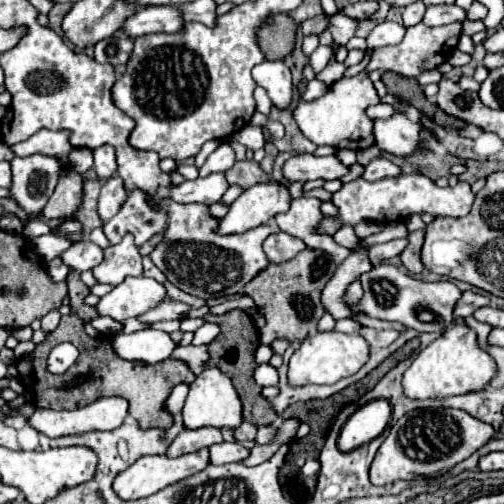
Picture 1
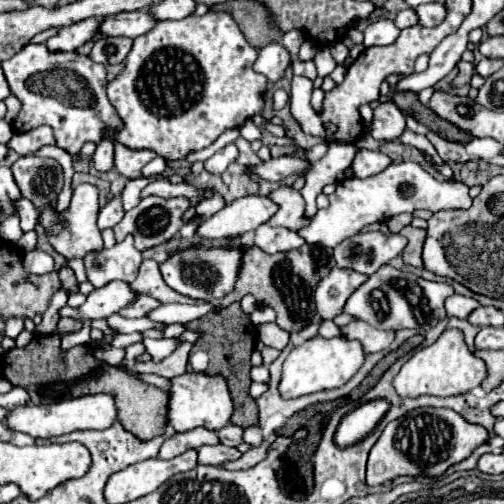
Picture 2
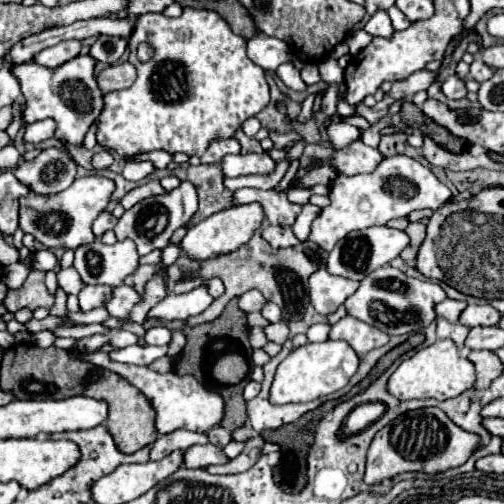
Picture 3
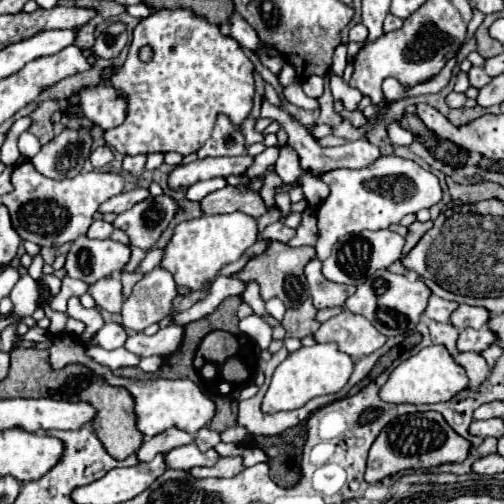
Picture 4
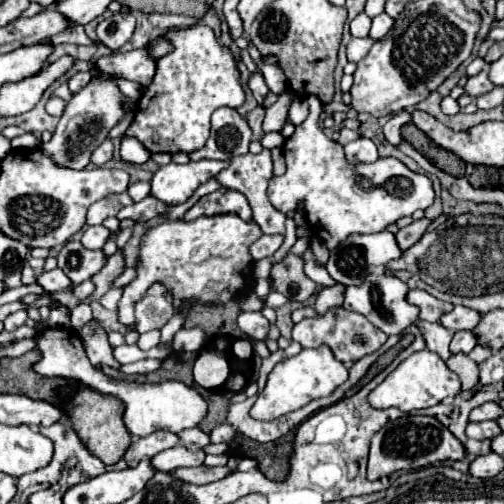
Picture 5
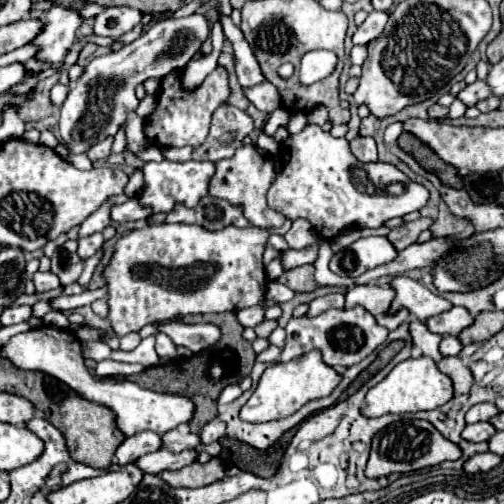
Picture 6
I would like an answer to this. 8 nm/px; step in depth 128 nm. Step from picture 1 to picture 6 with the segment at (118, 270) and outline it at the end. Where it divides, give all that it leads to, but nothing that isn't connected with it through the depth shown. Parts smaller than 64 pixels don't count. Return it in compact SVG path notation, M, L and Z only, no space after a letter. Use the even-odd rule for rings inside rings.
M68 240L60 250L52 254L52 272L60 278L62 286L76 282L84 270L84 260L76 254L76 240Z

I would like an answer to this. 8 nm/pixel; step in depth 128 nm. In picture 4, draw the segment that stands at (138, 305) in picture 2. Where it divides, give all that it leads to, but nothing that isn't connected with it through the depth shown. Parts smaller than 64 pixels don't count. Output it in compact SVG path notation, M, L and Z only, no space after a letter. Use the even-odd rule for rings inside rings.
M104 278L104 280L98 280L96 284L90 286L88 294L96 300L98 308L104 308L104 310L108 310L112 314L118 314L120 312L120 304L124 304L120 278Z

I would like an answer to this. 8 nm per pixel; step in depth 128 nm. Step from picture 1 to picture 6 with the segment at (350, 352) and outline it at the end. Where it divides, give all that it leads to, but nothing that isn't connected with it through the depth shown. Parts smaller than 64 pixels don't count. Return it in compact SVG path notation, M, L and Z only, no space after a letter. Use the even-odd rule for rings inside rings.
M316 350L304 354L296 360L290 360L290 362L272 364L266 368L266 372L262 374L262 378L258 382L258 388L254 390L250 400L244 404L244 408L240 410L240 418L246 422L254 422L254 424L280 420L280 418L290 416L292 412L300 410L306 402L328 396L340 384L340 380L342 380L342 376L334 368L328 368L328 364L324 364L320 352L316 352Z

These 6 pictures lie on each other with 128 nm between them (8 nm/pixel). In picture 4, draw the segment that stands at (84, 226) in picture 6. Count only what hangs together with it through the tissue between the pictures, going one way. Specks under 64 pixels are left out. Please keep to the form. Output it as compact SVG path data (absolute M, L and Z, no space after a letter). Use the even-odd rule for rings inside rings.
M136 188L136 190L122 192L122 194L118 194L118 196L110 198L110 200L106 200L106 202L104 202L104 204L102 204L98 210L100 210L102 214L106 214L106 212L120 214L120 212L130 210L134 204L142 202L142 200L144 200L144 198L148 198L148 196L150 196L148 188Z

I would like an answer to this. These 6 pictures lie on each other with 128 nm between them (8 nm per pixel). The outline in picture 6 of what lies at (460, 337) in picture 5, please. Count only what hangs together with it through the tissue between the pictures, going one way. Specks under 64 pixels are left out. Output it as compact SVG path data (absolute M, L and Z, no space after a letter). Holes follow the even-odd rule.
M444 336L440 342L440 352L442 356L458 356L462 350L462 344L458 340L458 336Z

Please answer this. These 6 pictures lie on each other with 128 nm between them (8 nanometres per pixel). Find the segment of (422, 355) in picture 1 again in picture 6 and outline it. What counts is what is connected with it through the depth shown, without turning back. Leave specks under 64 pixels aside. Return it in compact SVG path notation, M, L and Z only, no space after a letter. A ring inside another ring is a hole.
M428 356L420 358L408 358L400 364L394 366L394 370L374 388L368 390L366 402L368 406L362 410L364 416L376 418L384 414L404 414L404 412L418 412L418 410L432 410L442 404L446 404L454 396L452 380L444 376L438 368L436 362Z

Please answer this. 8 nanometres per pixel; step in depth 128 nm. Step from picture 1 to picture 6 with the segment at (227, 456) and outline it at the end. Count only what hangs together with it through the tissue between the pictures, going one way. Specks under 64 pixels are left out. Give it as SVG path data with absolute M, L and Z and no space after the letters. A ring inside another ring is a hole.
M160 448L160 452L146 454L136 460L138 468L146 474L160 474L164 470L180 470L192 462L198 460L196 450L184 450L184 452L168 452L166 448Z

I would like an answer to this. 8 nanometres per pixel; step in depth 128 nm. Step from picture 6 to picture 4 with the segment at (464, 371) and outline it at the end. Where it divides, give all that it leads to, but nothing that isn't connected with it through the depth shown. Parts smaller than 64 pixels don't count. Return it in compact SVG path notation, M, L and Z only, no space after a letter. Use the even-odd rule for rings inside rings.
M460 352L454 358L460 366L464 366L468 378L470 378L470 388L478 388L488 376L490 376L490 366L486 364L484 356L478 352Z

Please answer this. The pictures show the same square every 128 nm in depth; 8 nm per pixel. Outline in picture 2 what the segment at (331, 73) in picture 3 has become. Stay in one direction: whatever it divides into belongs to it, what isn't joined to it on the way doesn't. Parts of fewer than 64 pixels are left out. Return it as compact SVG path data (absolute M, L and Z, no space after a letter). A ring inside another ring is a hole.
M328 46L318 48L318 52L316 52L316 56L314 56L314 64L316 64L316 68L318 68L318 76L322 76L322 78L328 76L328 74L336 68L336 60L332 58Z

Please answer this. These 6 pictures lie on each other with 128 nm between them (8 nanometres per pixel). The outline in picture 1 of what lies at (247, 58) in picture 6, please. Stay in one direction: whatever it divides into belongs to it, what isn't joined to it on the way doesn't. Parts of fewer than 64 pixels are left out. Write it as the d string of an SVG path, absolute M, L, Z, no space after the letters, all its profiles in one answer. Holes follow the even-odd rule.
M380 156L366 166L366 172L364 172L362 178L376 182L376 180L382 180L382 178L388 178L388 176L400 176L400 174L402 174L402 170L396 164L392 164L390 160Z

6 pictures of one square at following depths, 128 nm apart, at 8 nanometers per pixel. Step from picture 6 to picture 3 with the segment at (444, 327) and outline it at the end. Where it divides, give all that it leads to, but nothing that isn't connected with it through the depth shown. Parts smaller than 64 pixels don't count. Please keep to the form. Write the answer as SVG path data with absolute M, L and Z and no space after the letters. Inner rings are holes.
M490 304L484 306L468 306L460 314L460 324L474 328L474 326L496 326L500 322L500 312L494 310Z

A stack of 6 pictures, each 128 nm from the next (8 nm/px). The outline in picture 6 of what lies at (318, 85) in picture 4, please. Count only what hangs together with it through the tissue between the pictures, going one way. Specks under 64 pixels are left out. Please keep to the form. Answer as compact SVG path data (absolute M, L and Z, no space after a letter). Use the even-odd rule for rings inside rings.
M308 124L300 134L288 136L280 148L282 172L270 186L268 206L290 220L306 218L312 224L312 230L322 240L334 240L356 228L380 228L390 218L406 216L408 212L420 210L426 206L430 194L420 182L412 182L404 172L388 162L370 162L364 164L356 160L348 148L346 138L332 138L330 132L324 132L318 124Z

